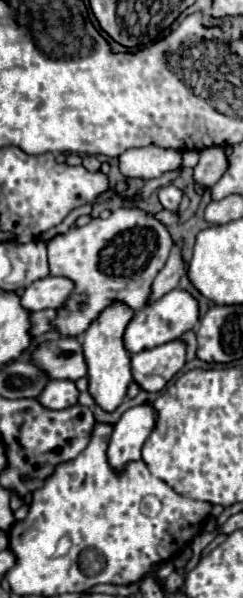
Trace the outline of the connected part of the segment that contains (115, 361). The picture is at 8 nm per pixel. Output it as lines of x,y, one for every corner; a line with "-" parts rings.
114,302
108,306
94,322
92,326
84,332
82,336
82,348
84,348
84,360
88,366
88,392
92,394
96,406
100,406
104,412
114,412
128,390
128,384
132,382
132,372
130,372
130,354
124,348
122,336
126,330
126,324
134,316
134,310
130,310
122,302

